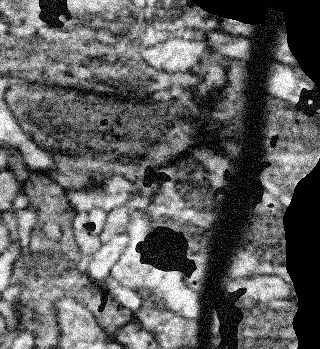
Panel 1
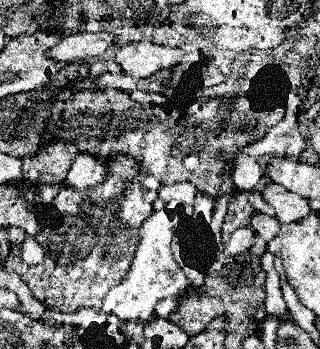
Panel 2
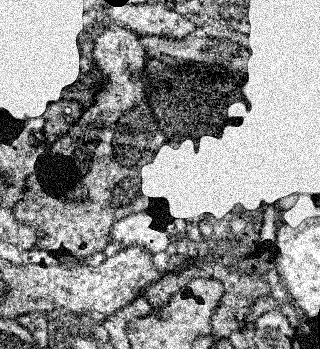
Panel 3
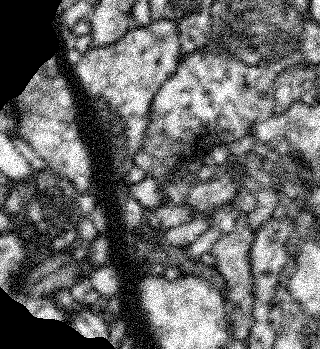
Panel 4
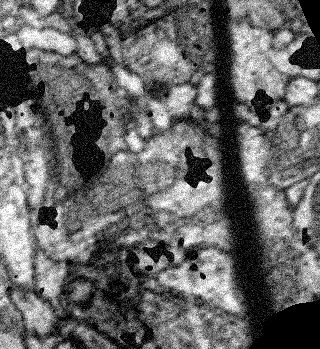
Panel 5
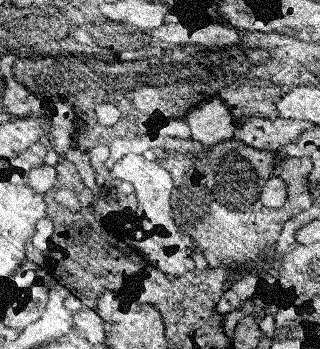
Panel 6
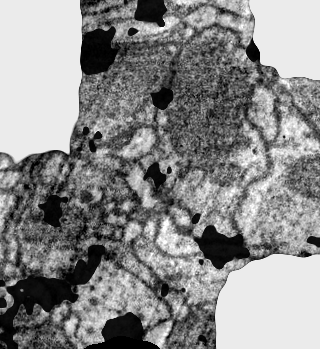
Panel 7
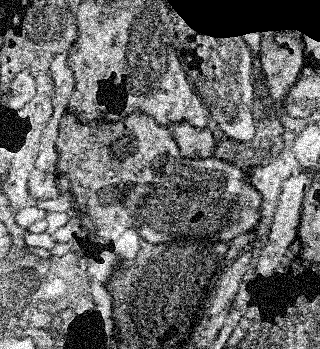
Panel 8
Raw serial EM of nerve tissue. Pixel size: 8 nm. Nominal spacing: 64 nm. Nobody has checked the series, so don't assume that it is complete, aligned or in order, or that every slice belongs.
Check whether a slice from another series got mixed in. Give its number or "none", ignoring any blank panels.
4

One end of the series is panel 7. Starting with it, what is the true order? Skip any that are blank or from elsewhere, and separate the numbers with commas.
7, 8, 5, 3, 1, 2, 6

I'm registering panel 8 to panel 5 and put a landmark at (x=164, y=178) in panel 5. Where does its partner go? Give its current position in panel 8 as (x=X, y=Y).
(x=139, y=192)

